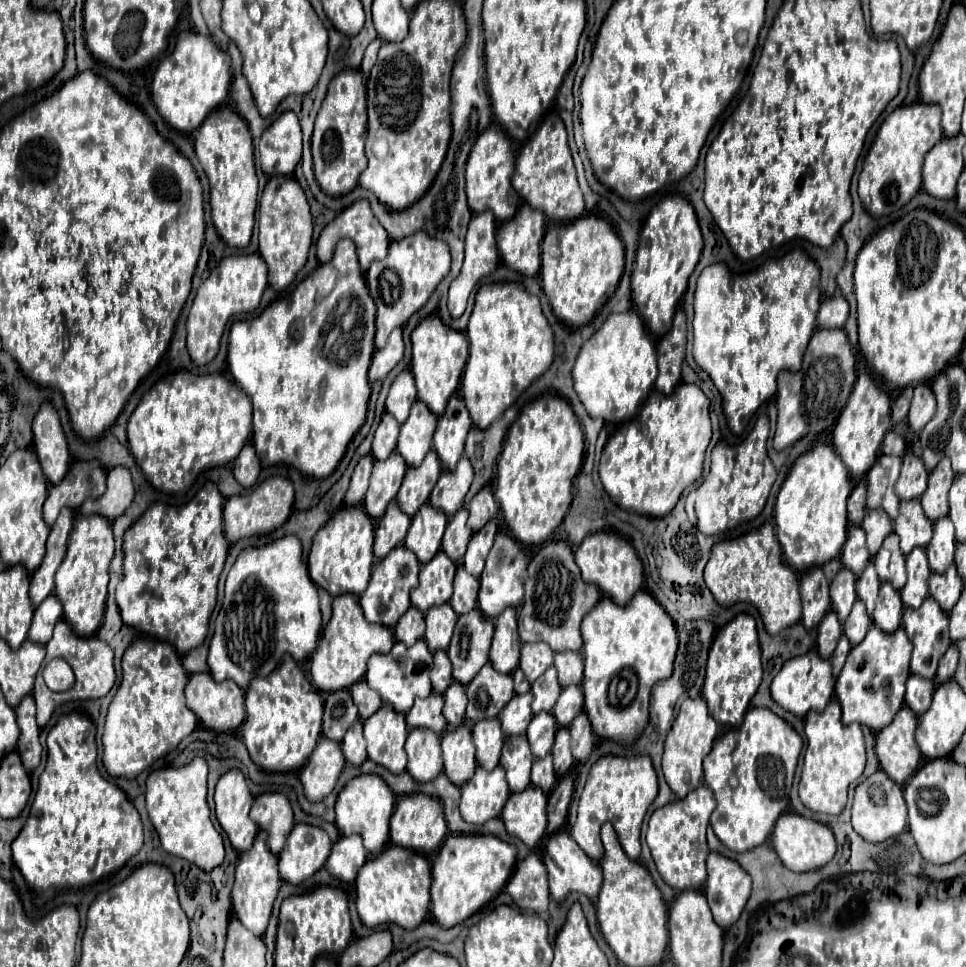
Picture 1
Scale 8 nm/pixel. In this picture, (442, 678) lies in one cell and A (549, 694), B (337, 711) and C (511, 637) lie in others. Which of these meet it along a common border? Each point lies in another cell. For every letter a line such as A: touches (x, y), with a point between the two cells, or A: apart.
A: apart
B: apart
C: apart

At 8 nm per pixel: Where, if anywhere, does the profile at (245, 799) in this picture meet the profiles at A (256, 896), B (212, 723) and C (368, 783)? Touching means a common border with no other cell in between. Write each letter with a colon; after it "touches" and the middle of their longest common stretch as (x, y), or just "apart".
A: touches (251, 845)
B: apart
C: apart

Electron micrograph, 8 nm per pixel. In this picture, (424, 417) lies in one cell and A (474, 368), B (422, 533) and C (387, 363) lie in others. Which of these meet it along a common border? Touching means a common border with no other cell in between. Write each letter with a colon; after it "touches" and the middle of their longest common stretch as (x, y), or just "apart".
A: apart
B: apart
C: apart

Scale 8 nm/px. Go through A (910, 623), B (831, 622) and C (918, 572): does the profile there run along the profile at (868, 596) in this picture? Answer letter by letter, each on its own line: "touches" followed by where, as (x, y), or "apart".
A: apart
B: apart
C: apart

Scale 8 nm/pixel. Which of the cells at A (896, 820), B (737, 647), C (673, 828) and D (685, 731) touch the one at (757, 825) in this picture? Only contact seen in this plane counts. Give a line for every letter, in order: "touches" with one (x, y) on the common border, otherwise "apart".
A: apart
B: touches (742, 720)
C: touches (714, 799)
D: touches (706, 756)

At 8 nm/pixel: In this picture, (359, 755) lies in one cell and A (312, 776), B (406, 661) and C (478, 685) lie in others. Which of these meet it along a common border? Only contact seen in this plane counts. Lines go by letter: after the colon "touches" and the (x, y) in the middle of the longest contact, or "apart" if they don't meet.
A: touches (343, 753)
B: apart
C: apart

